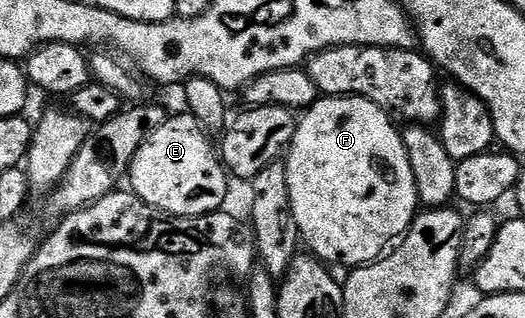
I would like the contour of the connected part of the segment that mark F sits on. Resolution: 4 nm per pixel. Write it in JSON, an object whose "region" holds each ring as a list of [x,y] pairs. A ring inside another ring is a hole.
{"region":[[[359,95],[322,97],[311,107],[306,108],[304,114],[298,119],[298,128],[284,156],[284,162],[288,173],[288,193],[292,197],[292,213],[296,217],[301,242],[305,246],[307,243],[311,247],[307,248],[327,265],[339,263],[340,266],[346,267],[345,269],[353,269],[363,267],[366,263],[373,263],[375,259],[381,259],[383,255],[387,254],[391,245],[397,244],[401,240],[411,223],[414,222],[415,215],[419,214],[420,204],[416,189],[416,177],[412,173],[412,161],[408,161],[408,153],[402,140],[402,131],[386,112],[380,110],[372,101]]]}

